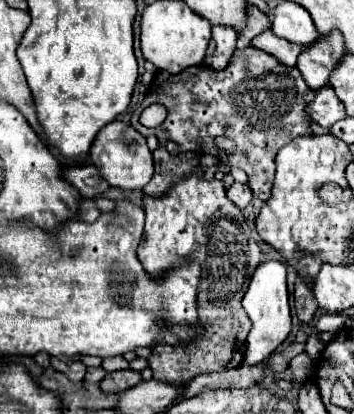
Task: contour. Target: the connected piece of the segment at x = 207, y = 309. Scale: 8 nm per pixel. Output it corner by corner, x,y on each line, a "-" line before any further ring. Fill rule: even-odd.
198,165
194,175
180,179
166,191
166,195
144,195
146,227
138,245
138,259
144,269
158,277
162,271
182,263
184,259
196,259
202,265
202,279
198,285
198,315
206,325
206,331
190,345
180,347
156,345
148,359
156,381
186,385
192,377
202,373
222,373
242,365
244,343
250,331
250,319
240,301
248,289
250,277
262,259
262,251
252,237
252,231
242,211
226,199
224,183
218,179
206,179
206,171

